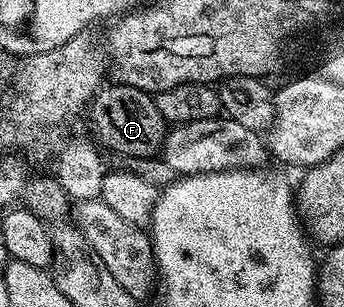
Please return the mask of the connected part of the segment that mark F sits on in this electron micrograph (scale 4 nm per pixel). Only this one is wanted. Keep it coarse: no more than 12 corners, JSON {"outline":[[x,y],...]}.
{"outline":[[104,86],[91,127],[131,161],[158,156],[169,124],[148,92]]}

